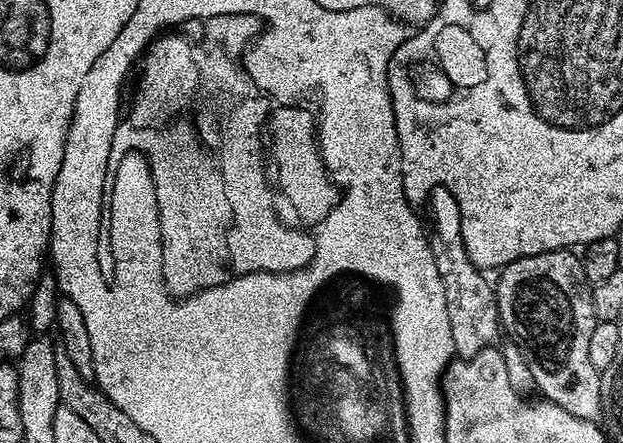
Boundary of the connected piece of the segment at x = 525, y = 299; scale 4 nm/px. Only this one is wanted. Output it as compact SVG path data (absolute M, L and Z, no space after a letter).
M571 249L530 255L513 261L498 275L494 289L502 330L525 357L538 394L573 417L598 420L603 414L601 373L589 361L589 339L597 320L582 258Z

